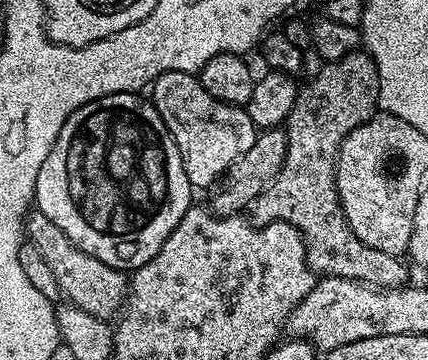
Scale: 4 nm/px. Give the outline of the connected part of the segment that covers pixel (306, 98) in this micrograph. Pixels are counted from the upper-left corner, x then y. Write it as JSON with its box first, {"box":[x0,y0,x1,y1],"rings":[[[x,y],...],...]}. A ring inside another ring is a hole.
{"box":[248,52,408,288],"rings":[[[360,52],[345,53],[336,62],[326,62],[322,66],[323,70],[306,87],[303,85],[299,89],[296,100],[292,104],[292,112],[284,123],[286,155],[280,172],[272,180],[268,189],[252,203],[248,214],[259,226],[266,226],[270,222],[287,222],[295,226],[302,233],[302,239],[306,245],[306,263],[315,275],[327,278],[347,278],[353,282],[364,282],[368,286],[379,288],[405,286],[408,282],[407,263],[399,255],[380,252],[377,248],[368,248],[364,240],[357,238],[344,216],[338,199],[334,173],[338,171],[340,144],[360,124],[374,117],[379,109],[375,59],[366,52],[358,53]]]}

